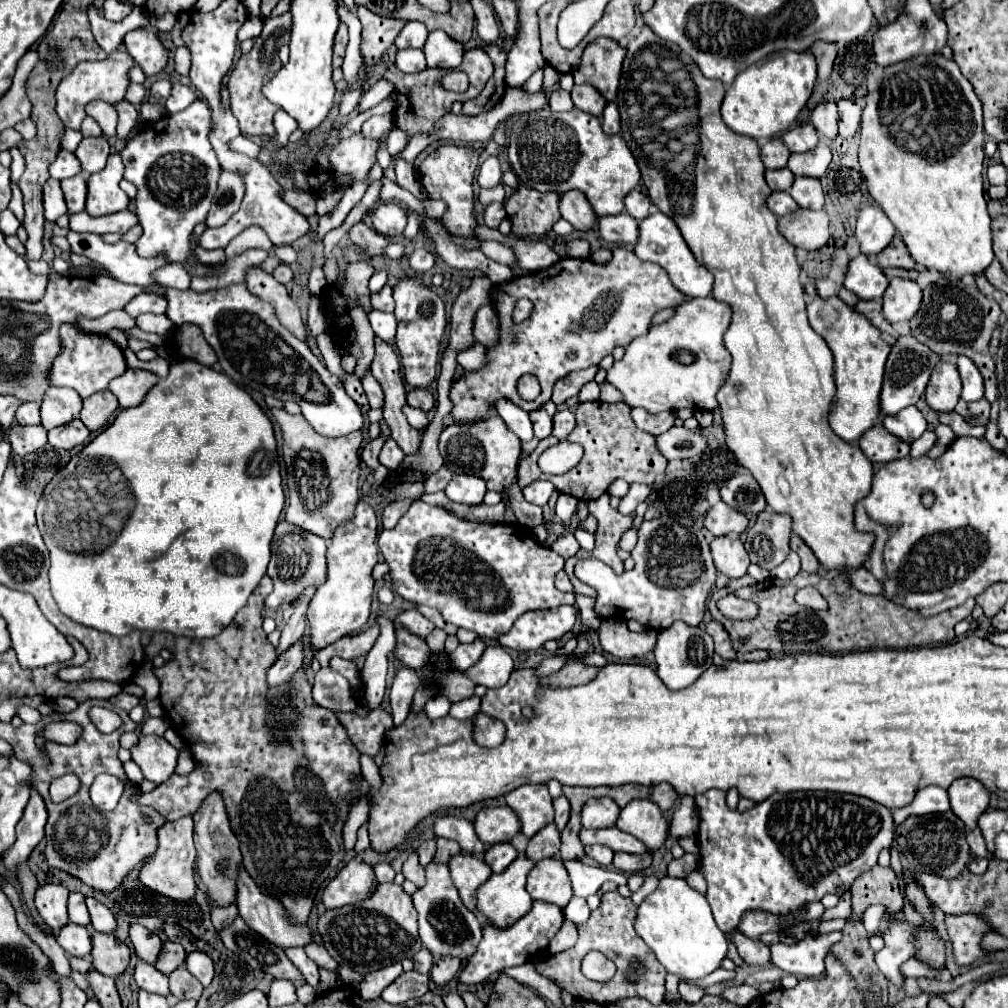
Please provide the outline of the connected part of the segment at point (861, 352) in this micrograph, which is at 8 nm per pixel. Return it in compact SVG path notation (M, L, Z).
M817 297L807 305L807 313L811 327L825 339L835 357L837 395L829 411L829 425L843 441L853 443L881 419L879 395L889 345L879 337L879 331L871 327L871 323L863 315L855 313L841 299Z

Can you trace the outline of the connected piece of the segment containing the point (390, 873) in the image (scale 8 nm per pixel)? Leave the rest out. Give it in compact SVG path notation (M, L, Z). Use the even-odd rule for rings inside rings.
M377 863L373 869L375 869L375 877L379 883L391 883L395 879L395 871L389 863Z

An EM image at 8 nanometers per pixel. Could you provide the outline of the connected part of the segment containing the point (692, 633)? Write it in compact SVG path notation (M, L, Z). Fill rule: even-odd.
M675 621L671 627L657 633L655 643L655 661L657 661L657 675L669 689L683 689L697 681L697 677L713 665L713 639L701 627L689 627L683 621Z

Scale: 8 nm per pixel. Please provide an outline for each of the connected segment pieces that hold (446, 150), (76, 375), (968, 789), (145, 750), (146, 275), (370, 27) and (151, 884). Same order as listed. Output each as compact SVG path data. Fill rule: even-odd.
M445 143L441 147L437 147L433 153L429 153L421 165L419 165L419 177L421 177L421 185L425 187L429 199L441 199L447 203L447 211L443 213L443 225L447 227L447 231L451 231L457 237L465 237L465 239L479 239L475 235L475 219L471 215L473 209L473 177L475 177L475 169L479 165L479 155L485 149L475 149L469 145L453 145L453 143Z
M63 323L59 329L59 339L61 339L61 351L51 363L51 369L47 375L49 385L71 387L83 399L87 399L97 391L105 391L109 381L119 377L127 369L123 349L103 333L83 333L71 323Z
M957 779L949 787L951 811L969 827L977 827L977 819L989 807L989 793L977 779Z
M139 735L139 743L131 747L131 757L143 777L157 785L175 773L177 753L179 751L159 735Z
M69 231L67 233L67 241L71 243L71 251L77 253L77 255L85 255L89 257L91 261L99 263L101 267L105 267L115 279L119 279L121 283L133 283L133 285L139 285L141 289L147 289L147 287L153 287L153 285L159 285L155 279L153 279L153 271L161 269L167 265L167 261L161 257L141 257L137 253L137 247L127 243L127 241L117 241L113 245L105 243L101 239L101 235L91 235L91 233L75 233L75 231Z
M361 5L357 7L357 17L363 23L363 33L361 33L363 67L371 69L381 61L385 49L393 45L395 37L399 35L405 23L401 19L383 19Z
M181 817L179 821L167 821L157 831L159 845L157 851L145 859L143 867L139 869L139 881L149 887L151 891L169 897L173 901L189 901L195 897L197 891L197 855L193 845L193 819Z

